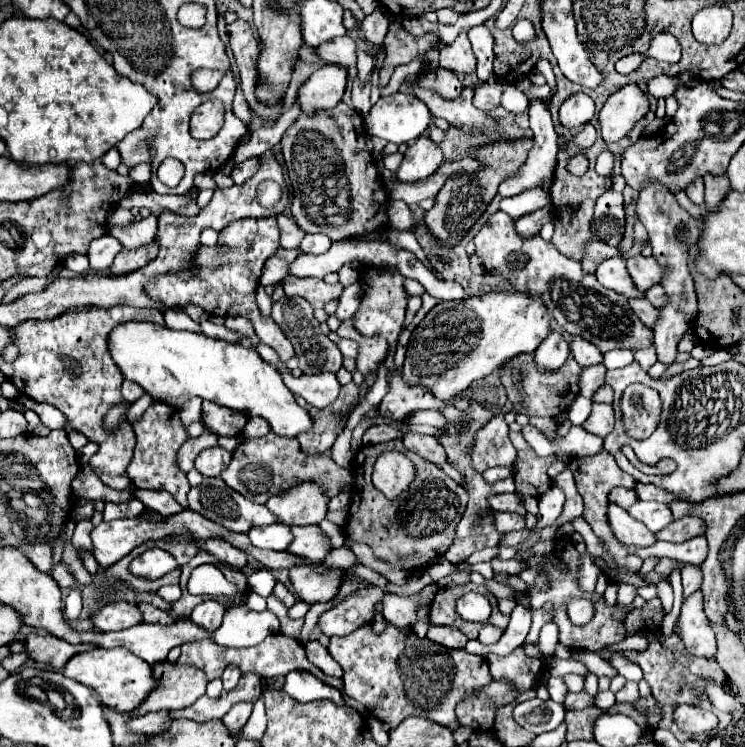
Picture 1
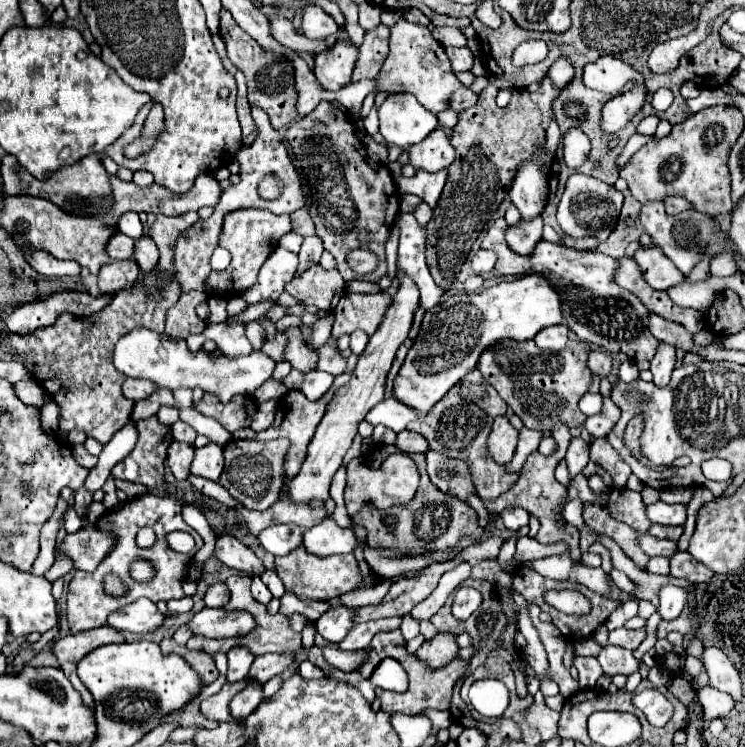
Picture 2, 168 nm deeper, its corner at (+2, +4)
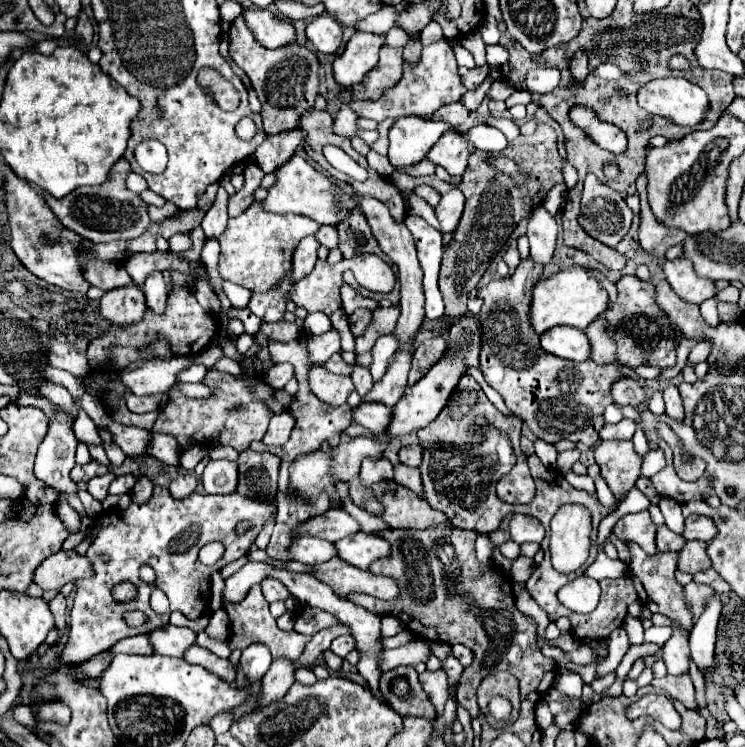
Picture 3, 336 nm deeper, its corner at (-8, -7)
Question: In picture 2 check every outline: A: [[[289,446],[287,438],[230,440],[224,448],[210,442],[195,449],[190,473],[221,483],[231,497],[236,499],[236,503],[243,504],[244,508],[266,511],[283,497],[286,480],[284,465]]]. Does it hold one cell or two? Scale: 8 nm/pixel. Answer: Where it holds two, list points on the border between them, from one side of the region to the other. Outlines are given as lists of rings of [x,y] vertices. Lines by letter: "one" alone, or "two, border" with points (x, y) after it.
A: two, border (224, 448), (223, 467), (218, 481)

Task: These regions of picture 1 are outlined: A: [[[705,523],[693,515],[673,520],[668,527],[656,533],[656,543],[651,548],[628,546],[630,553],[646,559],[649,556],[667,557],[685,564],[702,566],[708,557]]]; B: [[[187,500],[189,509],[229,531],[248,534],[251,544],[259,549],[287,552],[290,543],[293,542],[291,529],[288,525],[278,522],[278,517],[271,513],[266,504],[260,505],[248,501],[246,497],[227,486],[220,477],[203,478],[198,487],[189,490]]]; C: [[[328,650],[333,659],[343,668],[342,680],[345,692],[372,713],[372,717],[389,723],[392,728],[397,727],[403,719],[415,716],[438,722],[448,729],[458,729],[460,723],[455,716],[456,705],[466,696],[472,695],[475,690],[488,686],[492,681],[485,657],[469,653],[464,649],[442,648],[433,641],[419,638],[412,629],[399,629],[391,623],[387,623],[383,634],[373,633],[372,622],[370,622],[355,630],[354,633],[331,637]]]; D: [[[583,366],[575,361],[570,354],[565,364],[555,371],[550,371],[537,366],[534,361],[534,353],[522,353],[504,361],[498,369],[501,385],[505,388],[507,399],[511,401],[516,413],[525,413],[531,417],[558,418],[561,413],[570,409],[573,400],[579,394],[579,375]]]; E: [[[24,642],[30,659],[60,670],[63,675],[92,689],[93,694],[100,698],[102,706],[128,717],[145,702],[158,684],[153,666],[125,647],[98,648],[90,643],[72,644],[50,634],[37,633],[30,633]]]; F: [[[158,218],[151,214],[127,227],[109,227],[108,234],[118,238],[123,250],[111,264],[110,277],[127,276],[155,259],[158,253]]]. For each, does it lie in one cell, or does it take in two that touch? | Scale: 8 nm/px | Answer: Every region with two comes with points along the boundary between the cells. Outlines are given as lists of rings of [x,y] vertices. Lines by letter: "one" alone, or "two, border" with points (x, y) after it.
A: two, border (703, 536), (693, 536), (682, 542), (658, 540)
B: two, border (277, 522), (253, 527), (248, 533)
C: one
D: one
E: two, border (97, 647), (76, 654), (61, 671)
F: two, border (155, 242), (134, 249), (124, 248)

